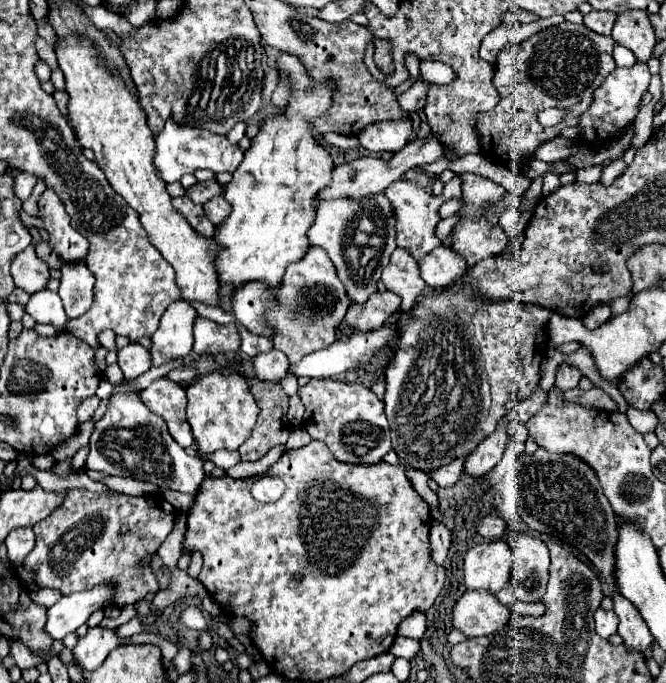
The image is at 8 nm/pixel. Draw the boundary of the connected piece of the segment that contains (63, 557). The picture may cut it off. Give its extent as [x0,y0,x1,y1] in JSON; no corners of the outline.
[24,490,174,608]

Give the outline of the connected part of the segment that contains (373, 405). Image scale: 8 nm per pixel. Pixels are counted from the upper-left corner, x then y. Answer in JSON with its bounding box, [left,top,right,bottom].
[298,378,392,466]

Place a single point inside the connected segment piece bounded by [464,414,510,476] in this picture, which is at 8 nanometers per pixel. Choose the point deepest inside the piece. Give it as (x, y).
(488, 454)

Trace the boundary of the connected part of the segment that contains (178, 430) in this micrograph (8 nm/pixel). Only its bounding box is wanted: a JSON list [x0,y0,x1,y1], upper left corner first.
[142,378,194,448]

